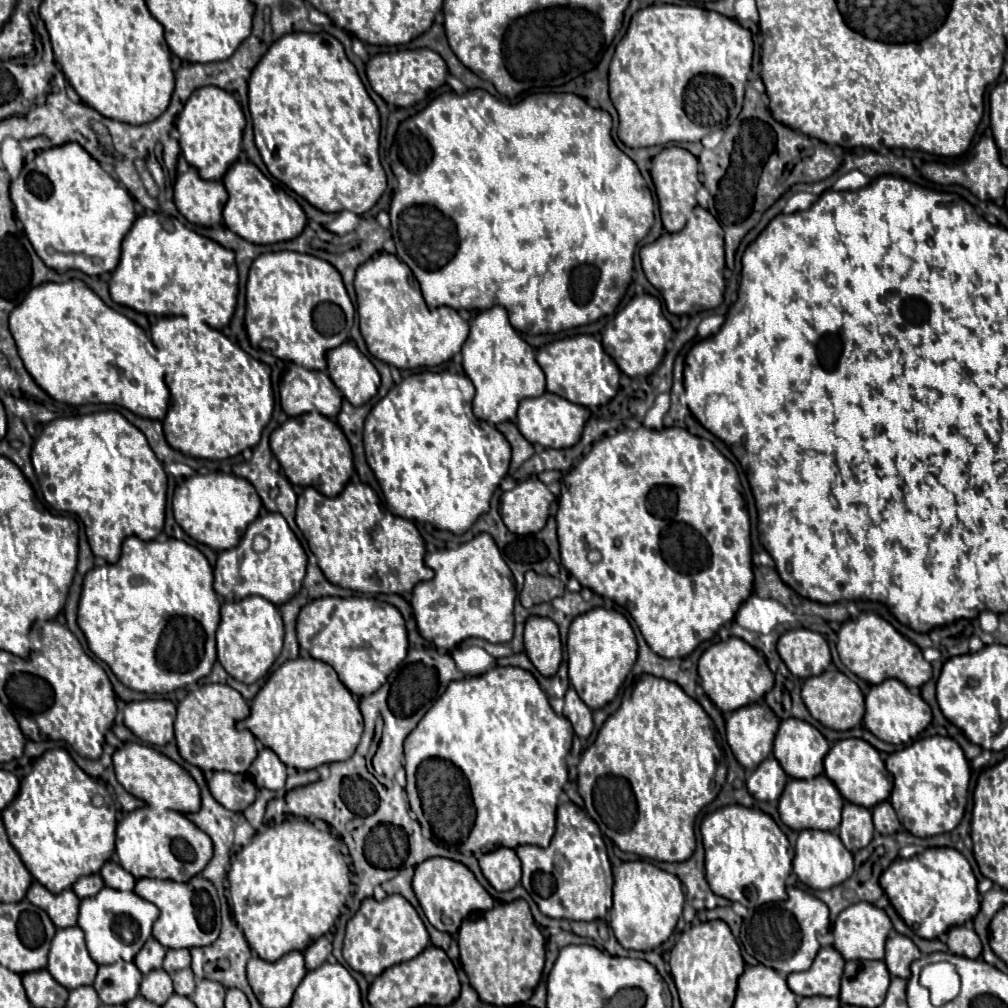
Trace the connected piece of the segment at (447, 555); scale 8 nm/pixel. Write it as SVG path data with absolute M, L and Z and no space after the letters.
M478 534L470 542L460 544L454 550L436 550L428 552L424 556L424 564L434 570L434 578L426 582L418 582L412 592L412 610L414 618L418 624L420 634L434 642L440 652L448 652L452 646L462 642L464 638L484 638L494 644L502 644L512 640L514 634L514 598L516 598L516 588L514 588L514 578L508 568L508 564L502 560L502 554L492 540L490 534Z

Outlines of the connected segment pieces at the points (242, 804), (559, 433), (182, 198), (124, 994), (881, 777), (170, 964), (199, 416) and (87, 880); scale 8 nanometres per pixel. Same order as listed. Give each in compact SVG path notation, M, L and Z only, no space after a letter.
M214 772L208 778L208 788L212 796L228 810L242 812L246 810L258 794L258 788L246 774L232 774L232 772Z
M544 392L536 398L524 398L518 408L518 430L522 436L532 444L542 444L544 448L568 448L574 446L582 434L586 422L586 408L580 404L572 404L570 400L564 400L562 396L556 396L552 392Z
M196 168L178 174L174 182L174 204L180 214L198 226L216 226L222 222L222 208L228 194L218 180L200 178Z
M118 960L114 964L104 964L98 968L94 990L104 1004L126 1004L138 994L142 972L134 962Z
M846 738L846 740L834 742L830 752L824 758L824 772L848 802L860 804L864 808L874 808L876 804L880 804L880 800L890 798L892 774L886 770L878 750L866 740Z
M170 948L170 950L166 952L164 970L166 970L168 974L172 974L172 972L176 972L176 970L180 970L180 968L188 968L188 966L190 966L190 950L188 950L188 948L178 948L178 950Z
M164 316L158 318L150 330L156 348L164 348L170 354L170 408L164 418L166 442L186 456L202 460L224 460L240 454L244 448L254 448L262 436L264 426L270 422L274 410L272 382L268 390L270 366L250 358L236 342L226 338L220 330L210 326L200 326L198 330L186 328L186 318Z
M90 874L90 876L82 876L74 886L72 890L84 898L84 896L94 896L96 892L100 892L100 888L104 888L104 882L100 878L100 874Z

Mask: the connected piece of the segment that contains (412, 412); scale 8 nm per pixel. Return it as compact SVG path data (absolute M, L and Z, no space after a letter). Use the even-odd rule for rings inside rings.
M418 372L392 386L388 394L370 410L364 422L364 452L374 470L386 504L392 514L430 522L440 530L464 534L480 514L490 508L490 498L508 472L510 444L496 426L480 420L472 412L474 384L464 374Z

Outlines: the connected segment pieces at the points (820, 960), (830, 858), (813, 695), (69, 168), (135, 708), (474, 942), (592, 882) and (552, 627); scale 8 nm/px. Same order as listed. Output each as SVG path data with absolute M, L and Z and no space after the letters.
M824 946L808 970L788 974L788 986L798 996L838 996L842 970L842 954L834 946Z
M802 830L800 832L792 866L794 866L794 872L800 878L800 882L810 886L812 890L832 888L832 886L844 882L854 870L852 852L848 848L844 848L840 836L836 832L824 832L824 830Z
M826 670L818 676L810 676L802 684L802 700L812 714L814 720L818 720L822 726L832 730L850 730L854 728L862 716L864 716L864 696L856 682L852 682L846 674L840 670Z
M66 142L36 154L30 164L24 164L20 176L10 184L10 198L14 202L14 212L20 218L28 240L32 242L36 254L46 266L64 272L70 268L82 270L90 276L100 276L112 272L120 260L122 240L136 220L134 200L128 190L94 160L80 144Z
M140 700L128 702L124 724L146 744L164 746L174 740L176 706L170 700Z
M526 900L500 902L486 912L468 916L460 926L458 946L462 968L480 1000L494 1006L510 1006L532 996L544 968L544 936Z
M564 802L556 810L556 834L548 848L540 846L518 846L518 858L522 860L522 886L528 890L532 900L538 904L540 912L550 918L568 920L596 920L604 918L612 907L613 873L603 836L597 824L591 820L580 806Z
M530 616L524 628L524 646L532 664L542 676L554 676L562 660L558 626L546 616Z

